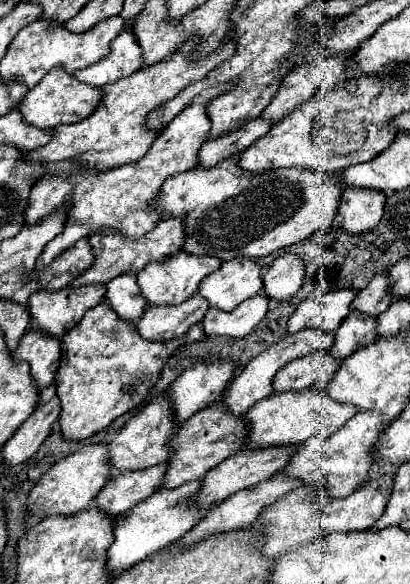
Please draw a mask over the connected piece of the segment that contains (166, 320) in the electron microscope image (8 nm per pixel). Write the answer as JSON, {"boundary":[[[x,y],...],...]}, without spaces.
{"boundary":[[[199,293],[191,295],[187,301],[179,305],[151,305],[143,313],[137,323],[139,333],[149,341],[169,341],[173,337],[181,337],[187,329],[199,323],[209,305],[199,297]]]}

